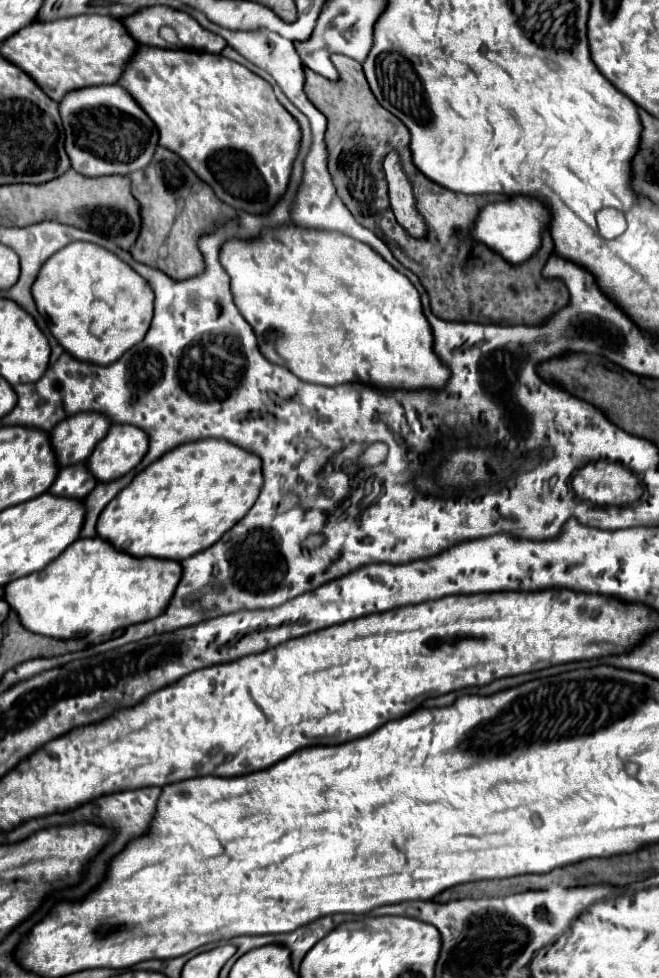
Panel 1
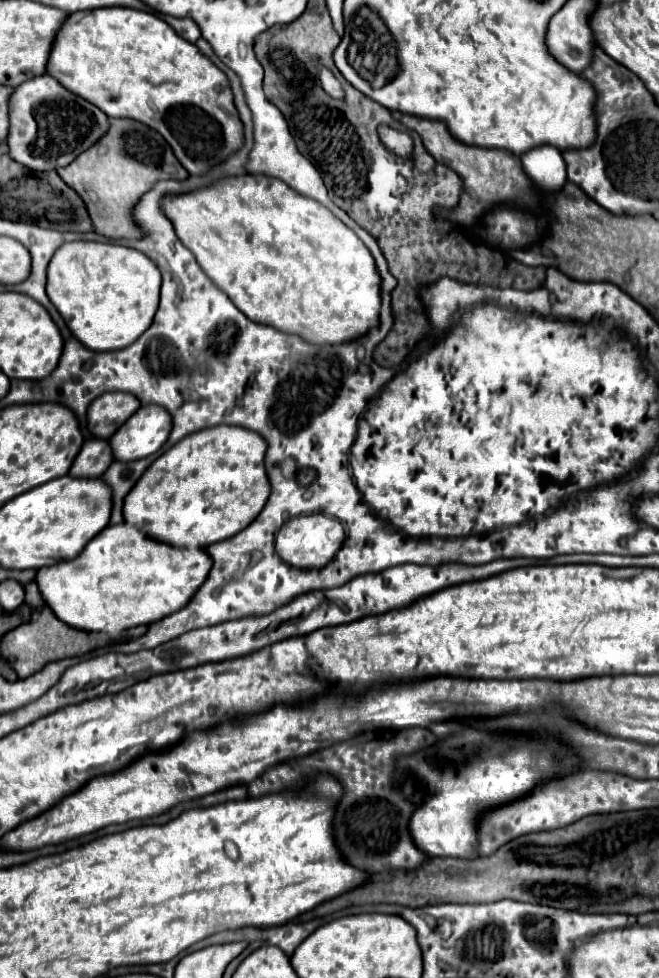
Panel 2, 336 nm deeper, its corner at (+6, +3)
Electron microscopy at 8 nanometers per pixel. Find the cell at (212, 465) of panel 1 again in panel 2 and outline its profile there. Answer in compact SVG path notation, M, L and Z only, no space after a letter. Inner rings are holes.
M208 427L162 453L124 499L124 523L174 547L208 547L242 531L262 511L270 483L264 469L266 441L244 427Z

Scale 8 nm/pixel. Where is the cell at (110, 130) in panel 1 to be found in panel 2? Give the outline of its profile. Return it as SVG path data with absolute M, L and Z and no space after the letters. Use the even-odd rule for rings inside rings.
M50 75L34 77L32 81L24 81L24 85L16 87L10 101L10 121L10 155L14 161L34 171L52 171L70 165L80 153L96 145L110 129L110 117L102 109L74 95Z

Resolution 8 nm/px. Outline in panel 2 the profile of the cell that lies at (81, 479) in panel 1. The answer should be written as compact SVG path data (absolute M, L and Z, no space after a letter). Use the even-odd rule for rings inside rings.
M104 439L84 441L80 453L76 455L68 475L70 477L100 477L104 469L112 463L112 449Z

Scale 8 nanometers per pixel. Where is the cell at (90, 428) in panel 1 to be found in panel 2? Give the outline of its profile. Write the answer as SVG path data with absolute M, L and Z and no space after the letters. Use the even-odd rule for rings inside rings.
M104 393L88 407L88 431L98 439L110 439L112 433L140 407L130 393Z

